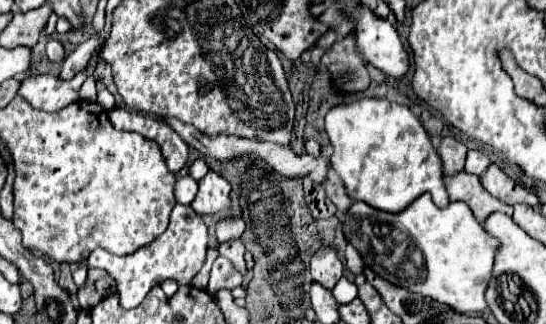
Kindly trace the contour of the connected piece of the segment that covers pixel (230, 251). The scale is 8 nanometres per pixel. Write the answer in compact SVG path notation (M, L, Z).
M230 240L230 242L224 242L224 244L220 244L220 254L222 256L226 256L228 260L232 260L232 264L236 266L236 270L240 270L240 274L242 276L246 276L248 274L248 268L246 268L246 262L244 262L244 252L246 252L246 248L244 248L244 244L240 242L240 240Z

